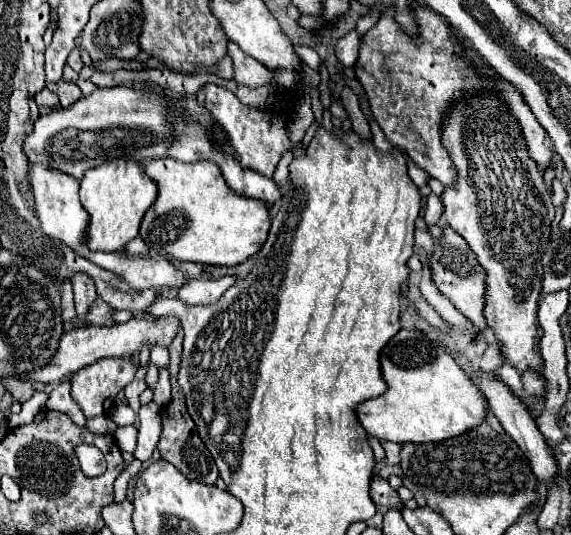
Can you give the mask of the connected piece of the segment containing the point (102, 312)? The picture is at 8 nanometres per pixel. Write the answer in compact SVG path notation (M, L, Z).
M96 298L94 308L90 308L90 316L86 318L88 324L92 326L106 326L106 324L114 324L112 322L112 308L108 304L104 304L102 298Z

